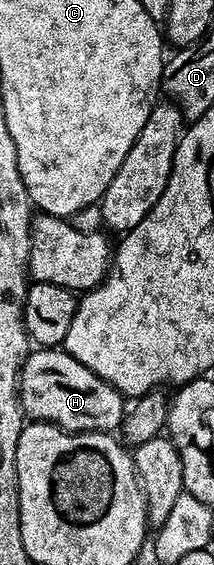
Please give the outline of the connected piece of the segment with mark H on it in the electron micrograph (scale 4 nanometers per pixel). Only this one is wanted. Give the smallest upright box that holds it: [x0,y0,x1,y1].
[20,348,126,432]

